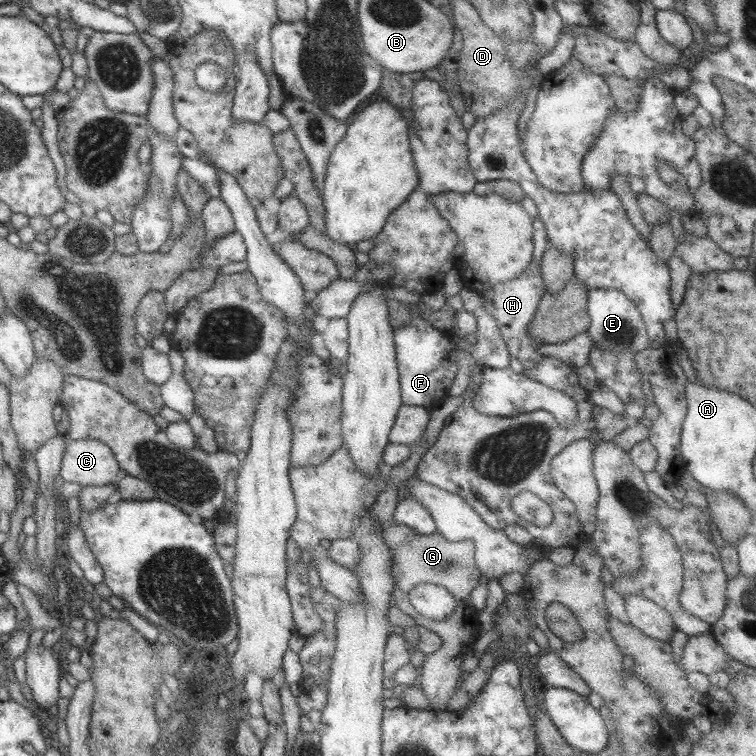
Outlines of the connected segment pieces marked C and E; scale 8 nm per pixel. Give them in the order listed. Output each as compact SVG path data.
M68 440L58 474L65 482L101 486L116 482L120 468L109 447L95 440Z
M589 290L586 310L589 315L587 333L593 346L615 353L637 353L650 344L645 324L637 307L617 290Z

